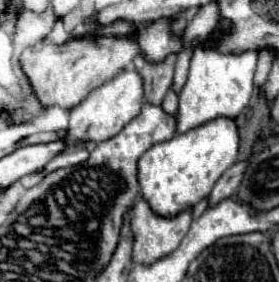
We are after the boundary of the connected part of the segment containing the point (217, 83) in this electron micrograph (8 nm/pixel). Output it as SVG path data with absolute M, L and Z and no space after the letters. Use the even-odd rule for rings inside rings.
M207 39L203 45L195 47L189 67L189 79L179 93L179 113L177 131L185 133L217 117L237 117L249 103L253 95L253 75L257 67L257 51L245 51L239 55L219 53L215 49L217 41Z

